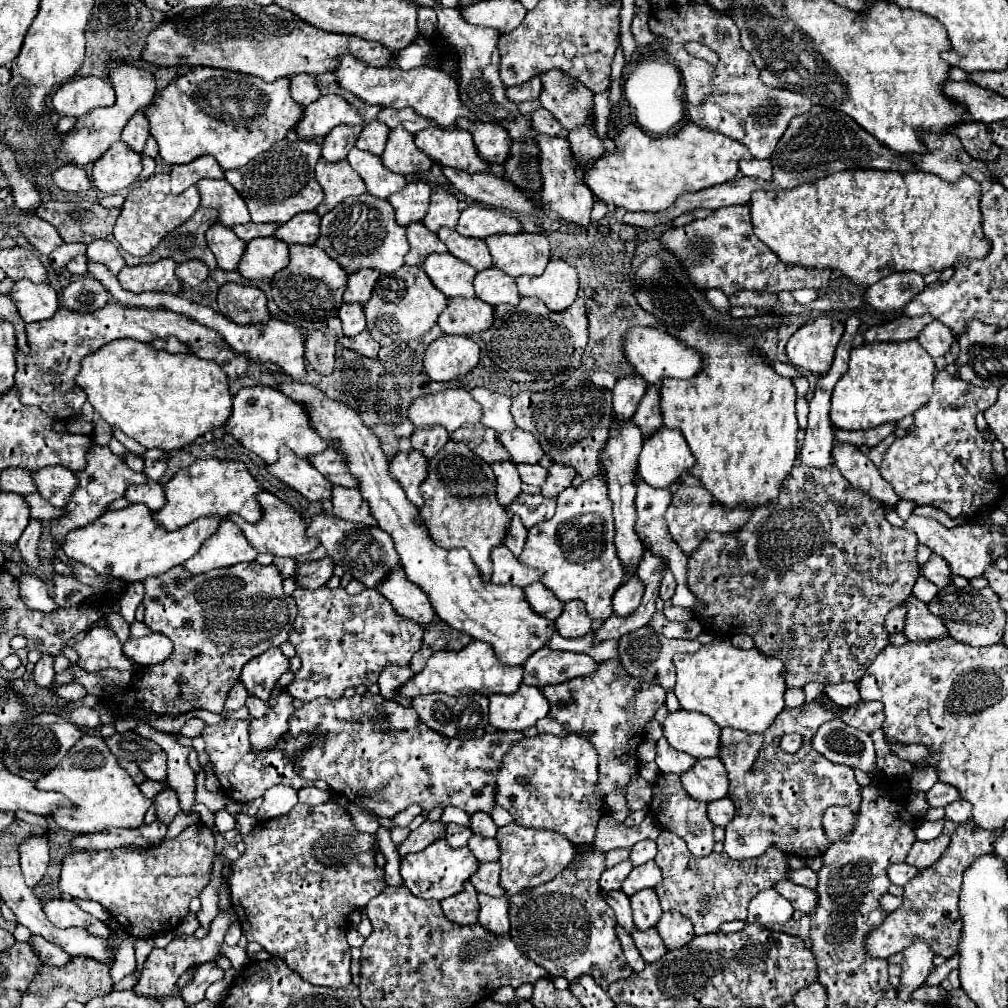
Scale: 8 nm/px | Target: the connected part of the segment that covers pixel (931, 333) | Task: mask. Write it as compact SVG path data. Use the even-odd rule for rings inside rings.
M932 321L924 327L924 333L918 335L918 343L928 351L930 357L944 357L950 351L954 337L946 325L940 321Z

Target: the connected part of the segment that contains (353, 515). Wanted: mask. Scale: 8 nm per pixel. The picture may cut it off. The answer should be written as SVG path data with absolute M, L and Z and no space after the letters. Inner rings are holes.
M332 487L332 513L354 521L354 523L364 523L364 525L376 525L372 513L368 511L368 503L360 495L358 489L352 487Z

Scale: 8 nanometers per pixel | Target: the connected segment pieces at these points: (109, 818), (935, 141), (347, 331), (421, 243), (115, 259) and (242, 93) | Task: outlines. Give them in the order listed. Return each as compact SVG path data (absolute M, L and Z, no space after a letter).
M84 735L72 745L70 753L66 753L50 773L36 781L36 787L58 791L70 801L70 807L54 809L50 817L60 829L76 835L100 833L108 827L140 827L144 823L144 813L152 805L152 801L140 793L132 777L118 767L116 757L110 753L104 739L94 735Z
M926 133L922 139L926 141L926 149L930 149L930 153L922 153L922 157L918 157L918 153L910 155L920 171L938 175L946 181L958 181L962 173L968 173L976 181L996 181L982 161L972 159L964 151L956 135L938 137L936 133Z
M344 303L340 307L338 317L340 317L342 325L344 325L344 335L348 335L348 337L354 337L354 335L358 335L358 333L362 333L366 329L366 319L364 319L362 305Z
M420 221L406 227L406 237L410 243L410 251L406 253L406 265L422 265L426 255L446 253L446 245L438 239L438 235L430 233Z
M104 239L92 241L92 243L88 245L86 255L88 255L92 261L104 263L114 275L126 265L126 263L124 263L124 257L120 255L120 251L118 251L110 241L104 241Z
M192 67L186 75L160 89L154 101L144 109L150 121L150 133L160 147L160 157L166 163L182 165L202 155L212 155L222 169L238 169L268 151L276 141L282 141L286 131L300 121L302 111L304 109L290 97L290 81L286 77L266 83L258 77L212 67Z

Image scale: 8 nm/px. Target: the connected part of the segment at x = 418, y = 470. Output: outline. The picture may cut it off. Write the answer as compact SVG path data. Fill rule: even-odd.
M418 451L410 453L396 453L390 461L390 473L400 485L404 487L408 499L420 507L422 505L422 495L420 495L420 485L428 477L428 459L422 457Z

